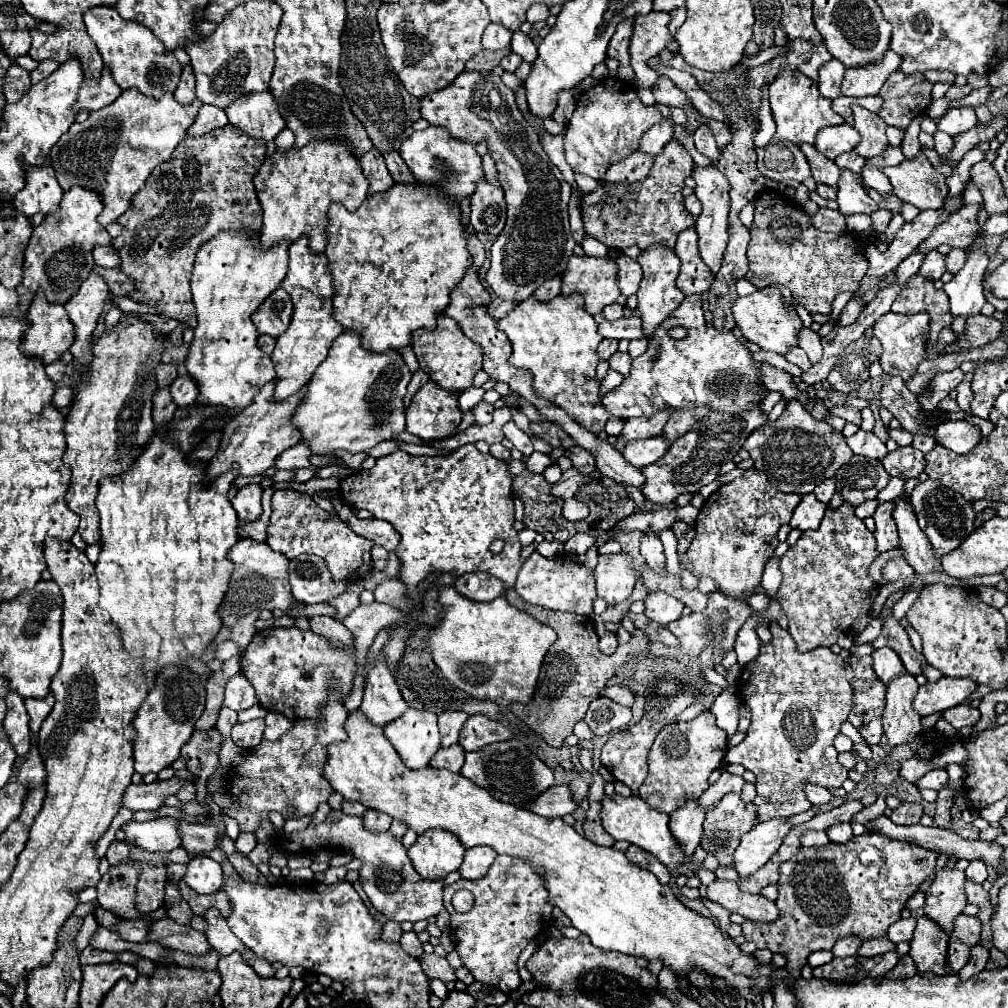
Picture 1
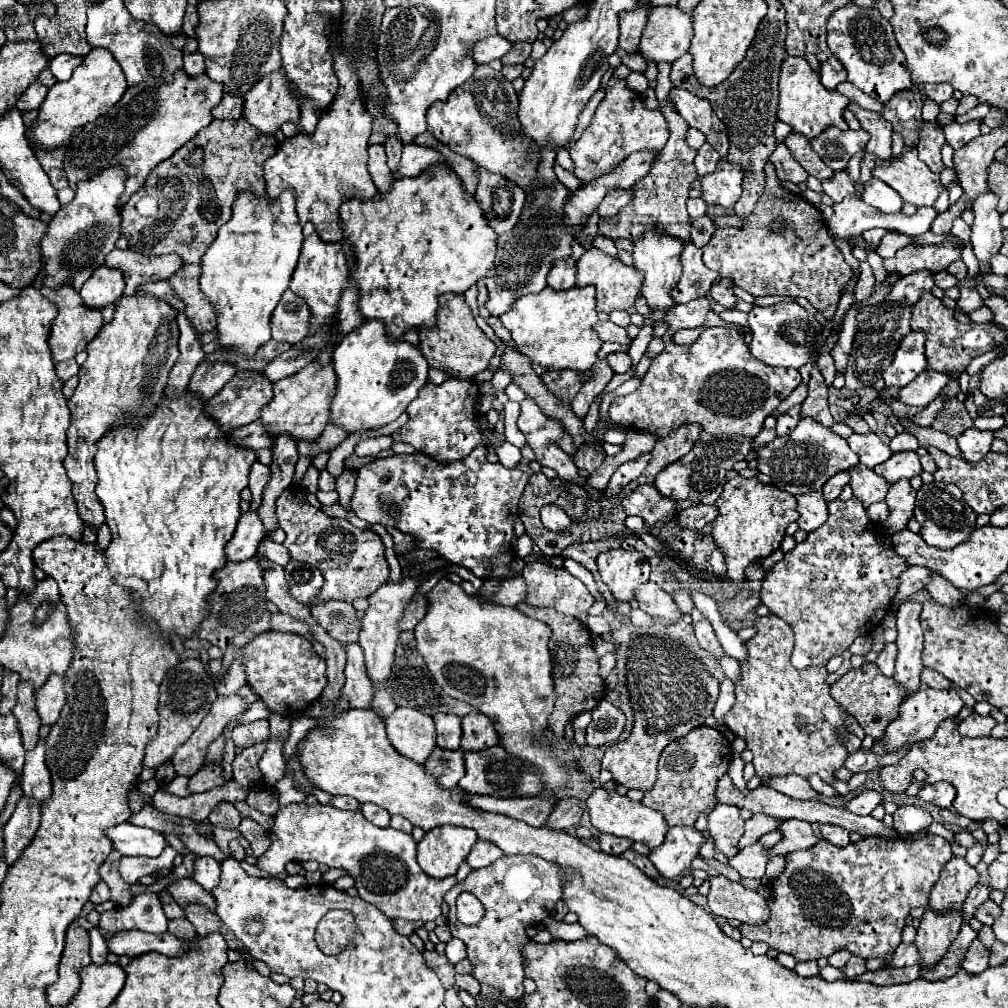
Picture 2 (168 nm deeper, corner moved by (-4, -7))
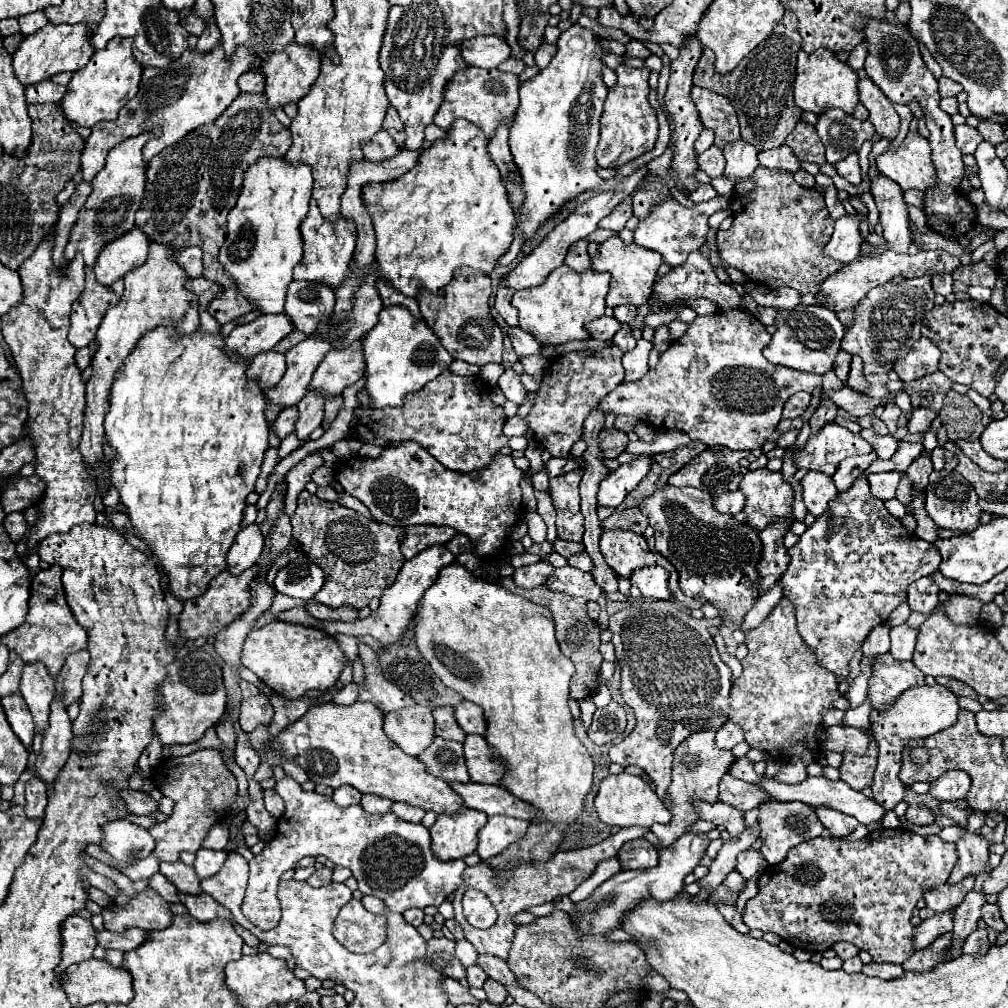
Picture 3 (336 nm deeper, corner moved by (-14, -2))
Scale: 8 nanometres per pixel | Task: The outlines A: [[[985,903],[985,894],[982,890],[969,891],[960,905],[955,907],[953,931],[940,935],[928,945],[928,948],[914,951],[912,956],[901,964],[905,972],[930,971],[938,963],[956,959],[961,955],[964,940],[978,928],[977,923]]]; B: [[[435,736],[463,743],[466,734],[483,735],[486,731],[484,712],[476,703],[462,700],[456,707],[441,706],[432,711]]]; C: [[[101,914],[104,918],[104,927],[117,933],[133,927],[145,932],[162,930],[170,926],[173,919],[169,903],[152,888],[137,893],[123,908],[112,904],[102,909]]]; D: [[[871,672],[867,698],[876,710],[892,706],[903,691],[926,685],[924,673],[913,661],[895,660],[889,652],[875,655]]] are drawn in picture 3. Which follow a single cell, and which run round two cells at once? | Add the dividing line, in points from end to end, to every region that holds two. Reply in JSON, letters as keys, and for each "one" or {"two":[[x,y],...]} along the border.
{"A":{"two":[[951,932],[951,941],[949,947],[944,952],[942,960]]},"B":{"two":[[453,707],[453,717],[466,733]]},"C":"one","D":"one"}

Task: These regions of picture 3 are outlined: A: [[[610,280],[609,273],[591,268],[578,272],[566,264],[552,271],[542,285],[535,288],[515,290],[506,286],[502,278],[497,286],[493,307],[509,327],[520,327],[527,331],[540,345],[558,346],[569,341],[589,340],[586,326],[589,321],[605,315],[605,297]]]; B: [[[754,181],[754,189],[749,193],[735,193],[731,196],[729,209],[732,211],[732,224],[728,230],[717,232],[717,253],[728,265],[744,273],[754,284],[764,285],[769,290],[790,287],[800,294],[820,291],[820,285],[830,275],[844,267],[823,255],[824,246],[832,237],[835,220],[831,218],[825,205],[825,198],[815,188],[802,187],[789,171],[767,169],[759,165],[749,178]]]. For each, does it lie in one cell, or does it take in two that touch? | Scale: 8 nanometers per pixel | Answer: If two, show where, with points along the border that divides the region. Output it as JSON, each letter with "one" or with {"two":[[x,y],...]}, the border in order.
{"A":{"two":[[515,290],[510,301],[516,309],[519,326]]},"B":"one"}

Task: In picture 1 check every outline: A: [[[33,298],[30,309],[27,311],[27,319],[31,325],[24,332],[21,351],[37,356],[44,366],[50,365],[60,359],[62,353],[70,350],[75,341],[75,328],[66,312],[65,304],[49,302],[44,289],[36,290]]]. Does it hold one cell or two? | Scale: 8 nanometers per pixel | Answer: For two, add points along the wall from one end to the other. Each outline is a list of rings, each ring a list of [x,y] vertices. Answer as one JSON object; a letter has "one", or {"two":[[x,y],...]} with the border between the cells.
{"A":"one"}

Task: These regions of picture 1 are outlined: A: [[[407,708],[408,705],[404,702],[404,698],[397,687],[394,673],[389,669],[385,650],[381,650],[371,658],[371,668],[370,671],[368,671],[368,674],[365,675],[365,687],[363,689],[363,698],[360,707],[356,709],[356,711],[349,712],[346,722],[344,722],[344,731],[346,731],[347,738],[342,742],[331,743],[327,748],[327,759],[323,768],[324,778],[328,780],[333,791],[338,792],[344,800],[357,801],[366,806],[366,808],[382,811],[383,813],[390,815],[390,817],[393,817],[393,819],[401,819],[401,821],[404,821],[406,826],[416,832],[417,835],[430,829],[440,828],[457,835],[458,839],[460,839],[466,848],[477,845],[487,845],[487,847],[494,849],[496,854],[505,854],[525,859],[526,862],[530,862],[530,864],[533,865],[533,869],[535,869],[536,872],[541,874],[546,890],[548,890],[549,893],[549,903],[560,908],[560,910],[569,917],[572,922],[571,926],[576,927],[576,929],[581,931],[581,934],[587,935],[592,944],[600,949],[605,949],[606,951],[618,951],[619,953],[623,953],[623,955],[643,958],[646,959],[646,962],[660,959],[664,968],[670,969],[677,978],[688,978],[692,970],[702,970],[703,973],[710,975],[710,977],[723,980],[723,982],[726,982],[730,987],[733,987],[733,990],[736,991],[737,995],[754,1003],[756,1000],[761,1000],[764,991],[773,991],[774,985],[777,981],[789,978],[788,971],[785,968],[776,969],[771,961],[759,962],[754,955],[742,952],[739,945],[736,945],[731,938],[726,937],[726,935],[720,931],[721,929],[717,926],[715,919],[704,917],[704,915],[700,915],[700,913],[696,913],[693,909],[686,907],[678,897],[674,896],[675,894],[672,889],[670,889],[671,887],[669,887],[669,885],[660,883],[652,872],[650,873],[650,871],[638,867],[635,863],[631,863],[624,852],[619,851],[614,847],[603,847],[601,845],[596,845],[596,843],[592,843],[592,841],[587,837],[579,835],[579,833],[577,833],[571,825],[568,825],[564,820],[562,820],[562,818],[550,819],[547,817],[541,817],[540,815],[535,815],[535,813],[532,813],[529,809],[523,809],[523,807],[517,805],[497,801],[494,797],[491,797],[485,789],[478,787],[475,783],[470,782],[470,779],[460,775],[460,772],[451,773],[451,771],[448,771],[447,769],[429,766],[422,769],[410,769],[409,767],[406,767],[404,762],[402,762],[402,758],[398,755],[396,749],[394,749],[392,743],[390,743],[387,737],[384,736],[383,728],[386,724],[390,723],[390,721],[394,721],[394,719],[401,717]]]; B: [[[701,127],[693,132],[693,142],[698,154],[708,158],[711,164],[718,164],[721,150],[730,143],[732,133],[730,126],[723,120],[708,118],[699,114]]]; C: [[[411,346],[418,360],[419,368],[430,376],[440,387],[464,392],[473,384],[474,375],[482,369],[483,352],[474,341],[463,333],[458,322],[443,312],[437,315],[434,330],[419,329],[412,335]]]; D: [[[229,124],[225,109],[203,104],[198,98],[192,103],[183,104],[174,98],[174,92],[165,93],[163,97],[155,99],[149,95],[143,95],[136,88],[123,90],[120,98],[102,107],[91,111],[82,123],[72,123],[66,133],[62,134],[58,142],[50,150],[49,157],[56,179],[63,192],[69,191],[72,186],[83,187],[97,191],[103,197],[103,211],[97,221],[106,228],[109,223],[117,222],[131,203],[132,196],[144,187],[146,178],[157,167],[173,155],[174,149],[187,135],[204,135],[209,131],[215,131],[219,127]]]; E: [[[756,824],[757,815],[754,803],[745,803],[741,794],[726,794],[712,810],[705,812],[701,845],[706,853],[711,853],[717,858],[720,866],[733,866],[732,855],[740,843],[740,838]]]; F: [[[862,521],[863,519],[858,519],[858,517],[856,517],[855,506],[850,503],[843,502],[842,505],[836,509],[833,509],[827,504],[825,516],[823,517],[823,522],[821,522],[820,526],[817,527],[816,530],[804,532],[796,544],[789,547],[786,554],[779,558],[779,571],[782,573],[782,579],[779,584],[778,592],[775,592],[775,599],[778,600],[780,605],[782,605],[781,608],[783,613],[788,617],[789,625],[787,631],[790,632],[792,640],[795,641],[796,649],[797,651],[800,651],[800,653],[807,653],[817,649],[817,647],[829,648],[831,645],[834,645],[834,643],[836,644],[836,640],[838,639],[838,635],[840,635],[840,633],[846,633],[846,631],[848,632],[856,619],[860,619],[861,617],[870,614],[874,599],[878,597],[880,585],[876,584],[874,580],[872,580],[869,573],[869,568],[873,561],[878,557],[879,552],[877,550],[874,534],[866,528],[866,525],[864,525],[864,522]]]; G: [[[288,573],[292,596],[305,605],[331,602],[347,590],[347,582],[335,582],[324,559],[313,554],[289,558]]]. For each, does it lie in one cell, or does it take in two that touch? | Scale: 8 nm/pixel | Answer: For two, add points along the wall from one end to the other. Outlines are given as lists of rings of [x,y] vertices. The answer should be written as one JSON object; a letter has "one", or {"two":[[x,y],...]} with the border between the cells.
{"A":{"two":[[359,708],[372,722],[382,728]]},"B":{"two":[[701,125],[705,124],[711,130],[716,146],[720,150]]},"C":"one","D":{"two":[[202,103],[199,106],[195,119],[187,128],[187,134]]},"E":"one","F":"one","G":"one"}

